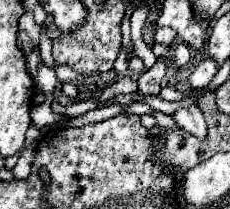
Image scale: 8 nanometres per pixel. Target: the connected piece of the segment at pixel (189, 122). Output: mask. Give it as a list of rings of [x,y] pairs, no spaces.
[[[196,103],[174,111],[172,119],[180,125],[180,129],[184,129],[184,131],[196,135],[196,137],[206,135],[206,121],[204,121],[204,115],[202,115],[202,111],[200,111],[200,107]]]

